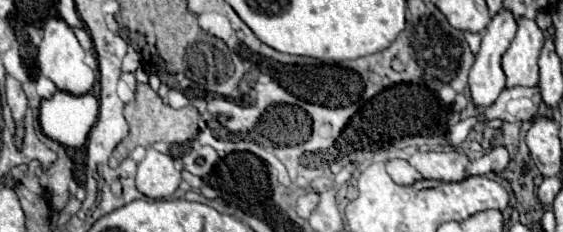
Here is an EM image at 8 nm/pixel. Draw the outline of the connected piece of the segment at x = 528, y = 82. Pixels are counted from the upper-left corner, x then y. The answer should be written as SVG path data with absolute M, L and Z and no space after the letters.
M519 18L517 34L501 58L501 68L507 76L507 88L513 86L535 86L539 82L537 58L545 36L535 20Z

